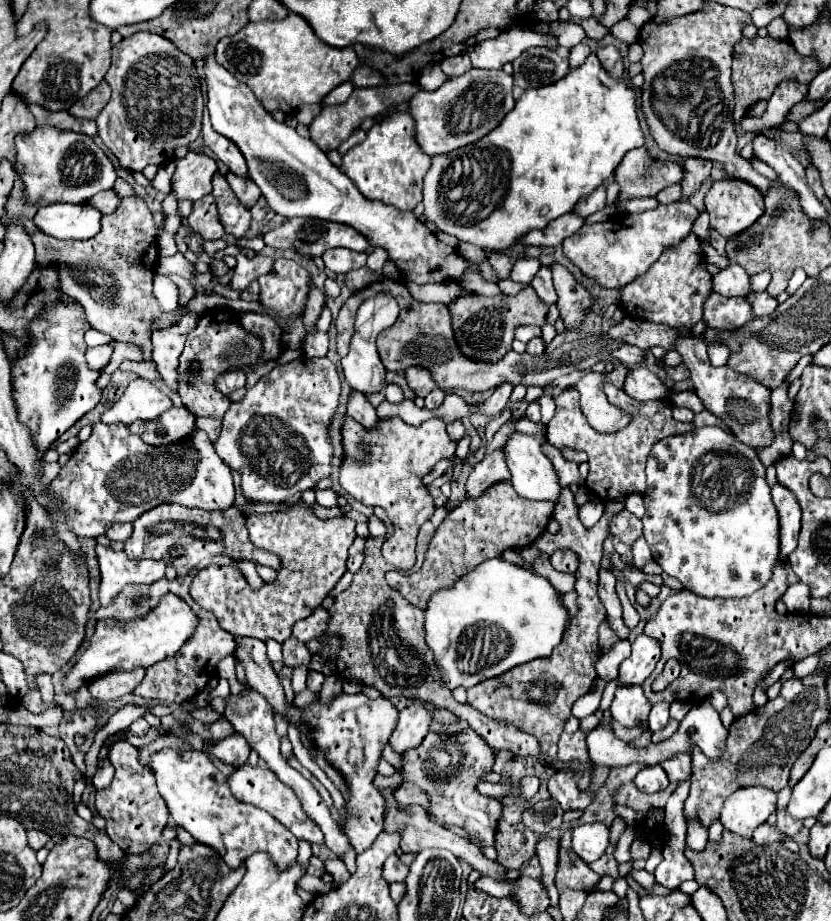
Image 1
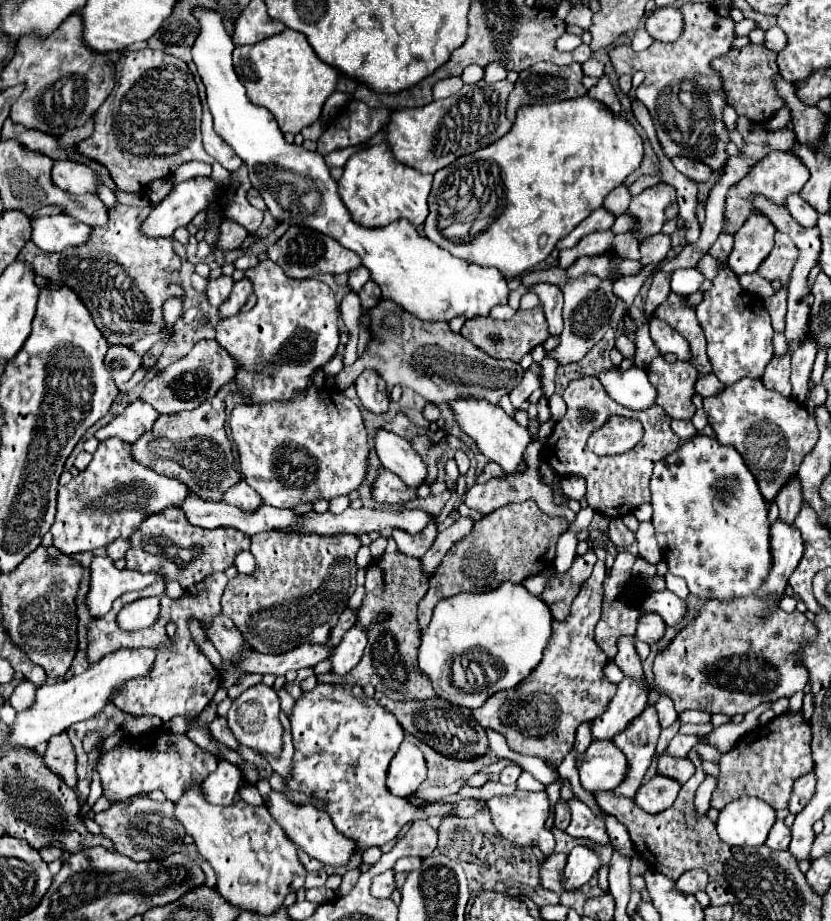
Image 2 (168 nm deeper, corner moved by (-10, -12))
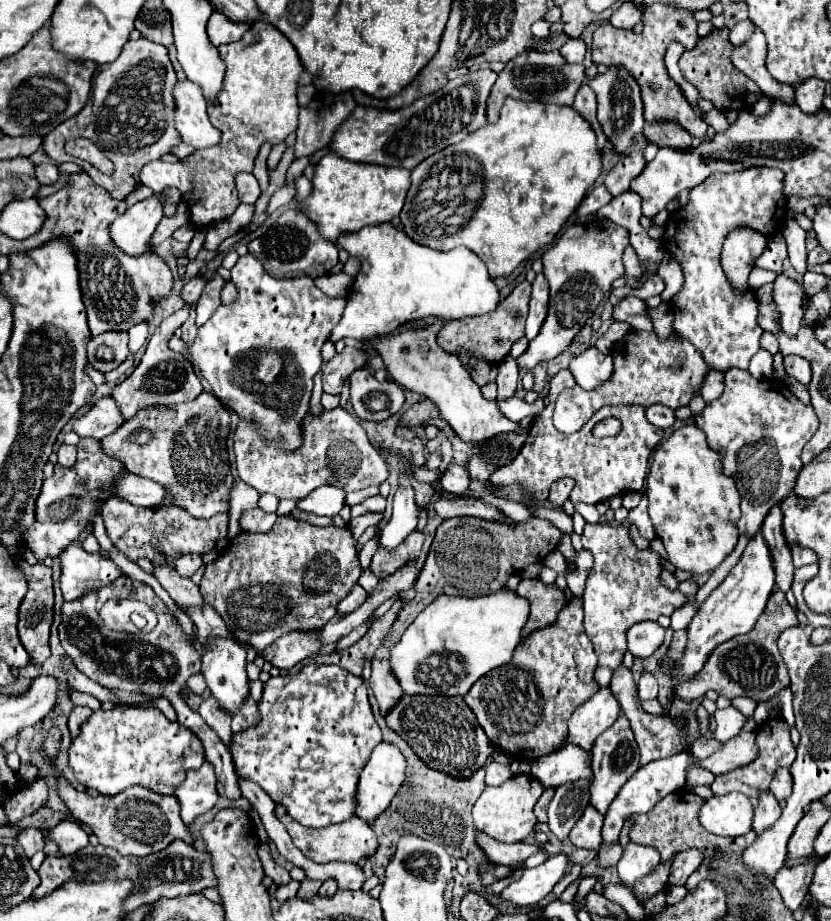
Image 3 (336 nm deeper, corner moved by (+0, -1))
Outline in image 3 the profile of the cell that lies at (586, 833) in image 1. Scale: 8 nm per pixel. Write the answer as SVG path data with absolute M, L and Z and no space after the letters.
M560 851L556 855L550 855L542 865L534 869L526 869L520 879L512 881L502 891L502 897L512 901L514 905L536 905L568 873L568 867L570 867L570 859L566 853Z

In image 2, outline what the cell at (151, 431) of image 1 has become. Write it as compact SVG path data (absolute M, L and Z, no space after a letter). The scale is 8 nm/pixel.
M226 388L218 390L216 396L202 402L196 410L158 416L154 428L132 444L132 456L158 474L182 480L188 484L190 492L198 494L202 500L220 502L222 492L240 482L232 442L226 436L224 396Z

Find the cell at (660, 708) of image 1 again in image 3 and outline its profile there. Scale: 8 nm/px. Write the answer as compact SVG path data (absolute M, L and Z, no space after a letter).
M652 673L642 675L642 679L638 681L638 693L640 693L642 701L650 701L650 699L658 697L658 683Z

